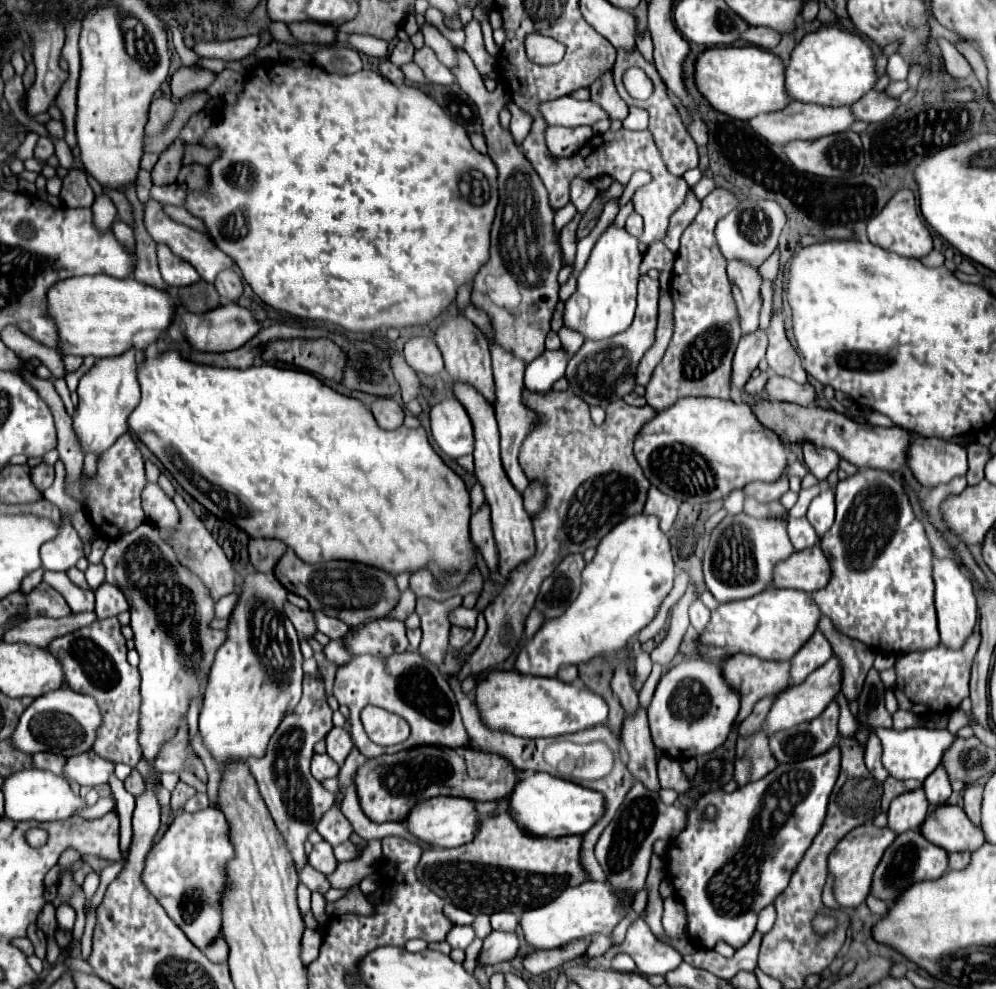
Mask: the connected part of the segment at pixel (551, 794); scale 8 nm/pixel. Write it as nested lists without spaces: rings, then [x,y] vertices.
[[[537,772],[517,782],[517,788],[509,796],[509,814],[523,830],[535,836],[557,838],[567,834],[585,834],[603,818],[605,796],[589,788],[583,788],[575,782],[555,778],[545,772]]]

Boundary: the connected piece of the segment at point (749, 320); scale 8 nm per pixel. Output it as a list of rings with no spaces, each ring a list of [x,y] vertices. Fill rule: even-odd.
[[[729,262],[727,274],[729,274],[731,288],[733,288],[733,300],[735,300],[735,306],[739,312],[741,334],[745,336],[749,332],[755,332],[759,326],[761,278],[757,274],[757,268],[751,268],[741,262]]]

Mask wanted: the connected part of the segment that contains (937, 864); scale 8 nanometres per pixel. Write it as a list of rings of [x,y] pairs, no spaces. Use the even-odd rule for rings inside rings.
[[[919,830],[913,832],[903,832],[899,834],[893,844],[885,850],[875,874],[873,874],[873,884],[871,884],[871,896],[883,900],[883,902],[897,902],[897,898],[917,882],[925,880],[937,880],[947,872],[947,852],[935,844],[931,844]]]

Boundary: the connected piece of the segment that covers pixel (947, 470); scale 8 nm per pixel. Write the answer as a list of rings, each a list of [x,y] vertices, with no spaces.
[[[915,436],[909,446],[909,462],[915,478],[923,486],[947,484],[957,476],[967,476],[967,450],[961,444],[941,440],[941,438],[923,438]]]

